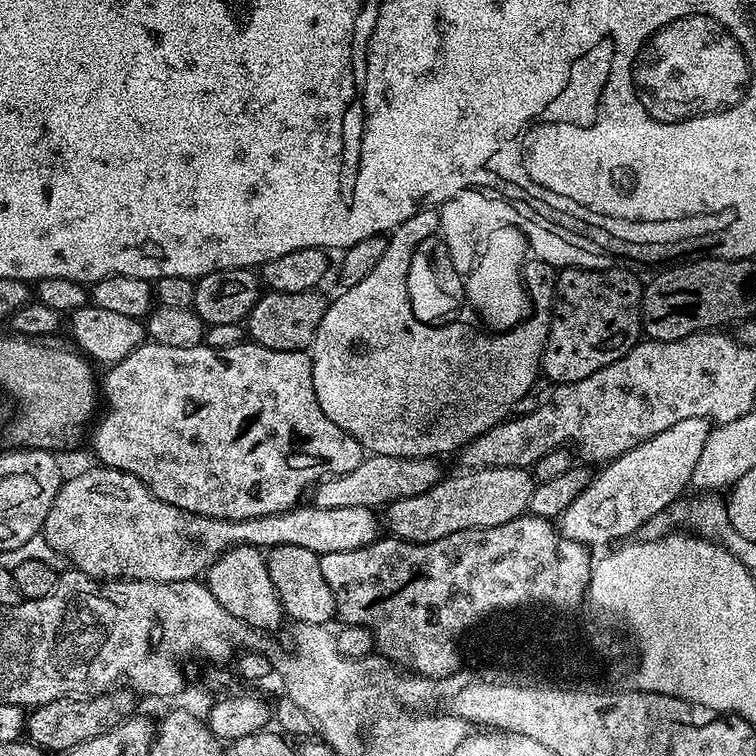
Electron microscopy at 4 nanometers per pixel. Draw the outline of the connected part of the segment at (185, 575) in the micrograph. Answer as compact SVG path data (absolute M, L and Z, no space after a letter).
M95 466L72 476L61 483L48 513L44 518L42 537L75 571L84 572L93 580L149 580L150 582L182 582L195 580L212 564L221 552L235 544L249 544L261 550L278 546L302 546L322 557L338 554L342 550L358 550L381 539L382 524L376 521L377 513L362 506L337 506L334 510L311 502L262 517L245 520L210 518L170 506L162 502L136 476L126 474L117 468Z

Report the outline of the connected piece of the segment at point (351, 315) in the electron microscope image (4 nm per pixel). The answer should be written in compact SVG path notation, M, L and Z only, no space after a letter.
M420 206L417 207L414 215L406 218L406 222L402 222L397 228L392 229L390 235L387 237L388 245L386 246L386 250L382 250L382 258L378 258L374 270L370 270L370 274L366 274L366 278L362 278L362 282L343 289L339 293L341 296L336 301L333 299L329 303L310 345L314 394L318 398L318 406L322 406L322 414L326 414L326 418L330 418L330 422L334 422L334 426L346 430L346 434L350 434L355 438L360 447L368 454L440 458L443 452L453 451L452 453L455 453L457 450L463 448L465 444L469 444L476 436L481 436L482 433L490 430L494 425L503 424L505 420L509 419L515 403L534 386L542 372L541 360L543 358L543 348L547 344L547 336L552 326L552 314L547 303L545 305L538 305L536 313L534 313L534 308L531 314L525 315L523 320L515 328L500 330L495 334L488 334L492 336L479 336L474 329L467 328L464 324L452 324L456 322L423 324L422 322L418 322L418 318L414 318L414 314L410 310L408 295L406 294L406 274L410 270L410 258L422 241L433 239L437 235L435 232L439 233L441 228L439 211L432 206Z

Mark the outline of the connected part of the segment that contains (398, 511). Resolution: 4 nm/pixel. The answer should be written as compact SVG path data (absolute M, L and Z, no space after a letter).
M478 468L475 470L461 471L461 476L452 476L449 478L441 478L435 486L430 490L426 490L422 494L418 494L414 498L402 498L394 500L387 505L386 513L388 512L388 524L386 520L386 528L388 528L393 537L398 540L409 540L415 544L429 544L438 538L446 538L450 534L458 534L462 530L470 530L471 528L489 528L490 526L502 526L502 522L510 522L514 518L525 515L528 512L528 503L530 502L530 494L534 487L533 473L527 468Z

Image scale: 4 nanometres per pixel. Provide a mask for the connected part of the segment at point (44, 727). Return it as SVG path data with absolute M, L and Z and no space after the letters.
M120 688L94 697L64 697L55 699L54 702L37 705L25 719L25 735L31 743L38 745L43 751L50 750L62 754L66 749L108 733L111 728L121 724L133 711L133 693L128 692Z

